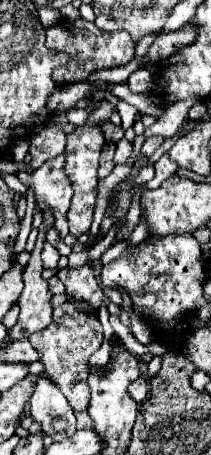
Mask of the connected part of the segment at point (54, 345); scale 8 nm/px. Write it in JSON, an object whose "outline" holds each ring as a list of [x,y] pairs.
{"outline":[[[65,302],[63,306],[53,308],[53,322],[49,328],[43,332],[31,334],[29,336],[31,346],[39,352],[39,360],[45,366],[47,376],[61,388],[65,398],[69,400],[71,408],[75,410],[77,416],[77,428],[91,428],[93,422],[87,414],[89,406],[89,386],[87,386],[87,376],[89,376],[89,356],[101,346],[103,342],[103,330],[99,324],[99,318],[85,314],[77,310],[73,304]]]}

